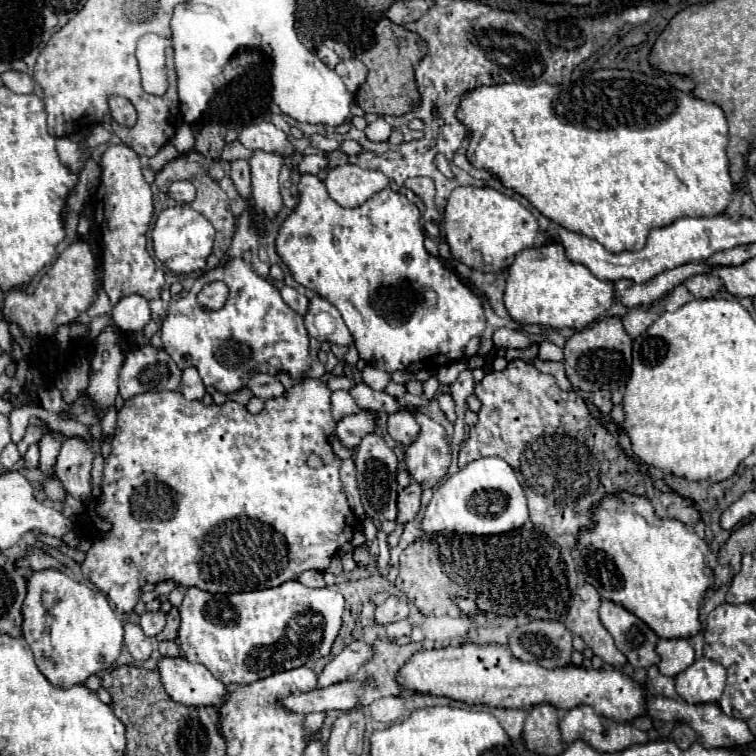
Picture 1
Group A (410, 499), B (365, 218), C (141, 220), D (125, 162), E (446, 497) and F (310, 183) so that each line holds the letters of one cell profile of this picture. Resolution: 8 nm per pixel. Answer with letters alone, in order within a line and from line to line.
A
B F
C D
E

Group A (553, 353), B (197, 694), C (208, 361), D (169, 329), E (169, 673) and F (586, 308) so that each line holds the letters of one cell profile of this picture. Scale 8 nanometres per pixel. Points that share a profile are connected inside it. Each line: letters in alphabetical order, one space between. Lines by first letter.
A
B E
C D
F

